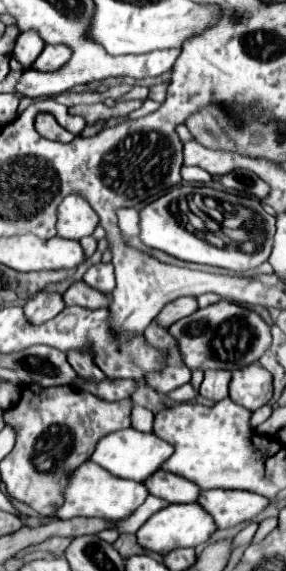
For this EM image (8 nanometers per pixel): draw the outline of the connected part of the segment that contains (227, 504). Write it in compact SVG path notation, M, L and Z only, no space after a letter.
M201 490L199 496L201 498L197 502L215 518L217 528L231 528L231 526L237 526L239 522L253 520L269 504L267 498L253 492L245 492L245 490Z

